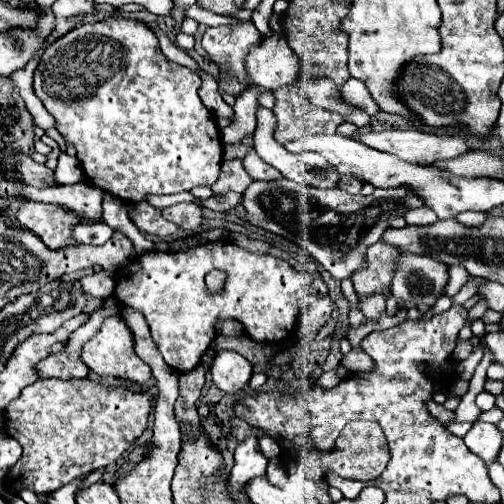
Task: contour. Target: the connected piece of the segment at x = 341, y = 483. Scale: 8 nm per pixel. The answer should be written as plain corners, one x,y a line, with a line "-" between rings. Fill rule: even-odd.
328,475
326,481
328,481
328,485
338,487
338,489
344,493
344,497
350,497
350,499
352,499
352,497
358,497
358,493
360,493
364,487
368,487
368,485
378,485
378,481
360,483
360,481
346,481
346,479
340,479
340,477
336,477
336,475

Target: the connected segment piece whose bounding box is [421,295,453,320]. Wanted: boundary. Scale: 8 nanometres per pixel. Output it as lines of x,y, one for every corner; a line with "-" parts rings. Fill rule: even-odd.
442,295
438,298
437,303
434,307
430,308
425,314
422,315
422,319
430,319
436,314
440,314
444,311
447,311
450,309
450,307
453,305
452,298

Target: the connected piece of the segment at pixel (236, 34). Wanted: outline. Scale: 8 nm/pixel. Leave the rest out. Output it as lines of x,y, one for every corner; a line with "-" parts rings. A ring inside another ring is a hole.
244,21
238,25
222,25
222,27
210,27
206,29
202,37
202,47
210,55
214,63
228,69
230,75
238,77
246,87
250,87
246,79
246,69
242,67
242,59
246,57
246,51
254,43
258,43
260,33
254,27
252,21

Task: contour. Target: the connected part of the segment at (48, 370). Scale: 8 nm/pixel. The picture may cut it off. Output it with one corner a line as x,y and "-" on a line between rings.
106,307
106,311
102,309
96,309
90,319
86,321
86,325
78,327
66,349
64,351
58,351
56,355
48,355
46,359
42,359
38,365
36,365
36,373
40,379
62,379
62,381
70,381
70,379
84,379
88,377
88,367
82,363
80,359
80,347
94,335
98,333
98,327
102,325
102,319
110,317
110,315
118,315
118,307

